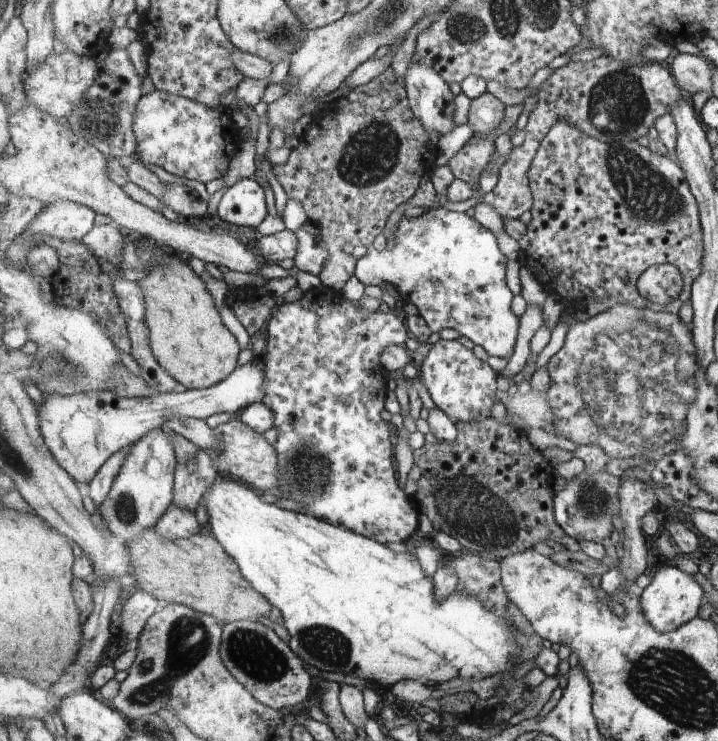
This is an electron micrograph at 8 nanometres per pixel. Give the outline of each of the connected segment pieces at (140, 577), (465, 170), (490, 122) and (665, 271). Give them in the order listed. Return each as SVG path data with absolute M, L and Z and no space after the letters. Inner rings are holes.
M156 529L145 530L145 534L133 542L126 542L129 546L129 554L133 558L133 572L130 580L136 582L137 589L145 590L153 594L162 604L178 603L192 607L197 612L212 615L217 621L226 622L255 620L259 616L268 618L273 604L260 591L257 591L249 582L237 564L236 559L228 554L228 551L217 541L212 534L208 535L207 530L195 534L191 538L179 538L171 542L158 535Z
M471 140L454 154L448 161L448 166L453 170L456 178L469 182L471 186L480 184L483 170L493 160L495 154L494 142L491 140Z
M483 94L480 98L472 100L471 112L469 112L468 125L475 133L485 135L503 122L505 116L505 104L493 96L493 94Z
M673 264L654 265L638 282L641 296L656 304L675 302L684 290L684 277Z

